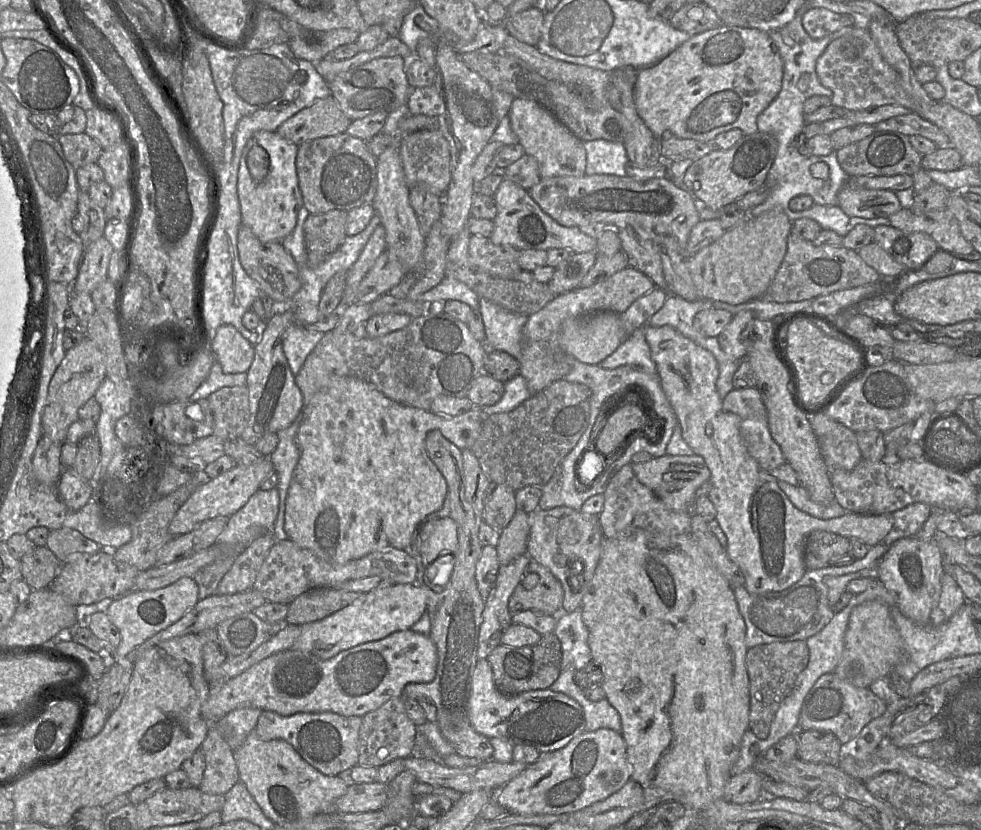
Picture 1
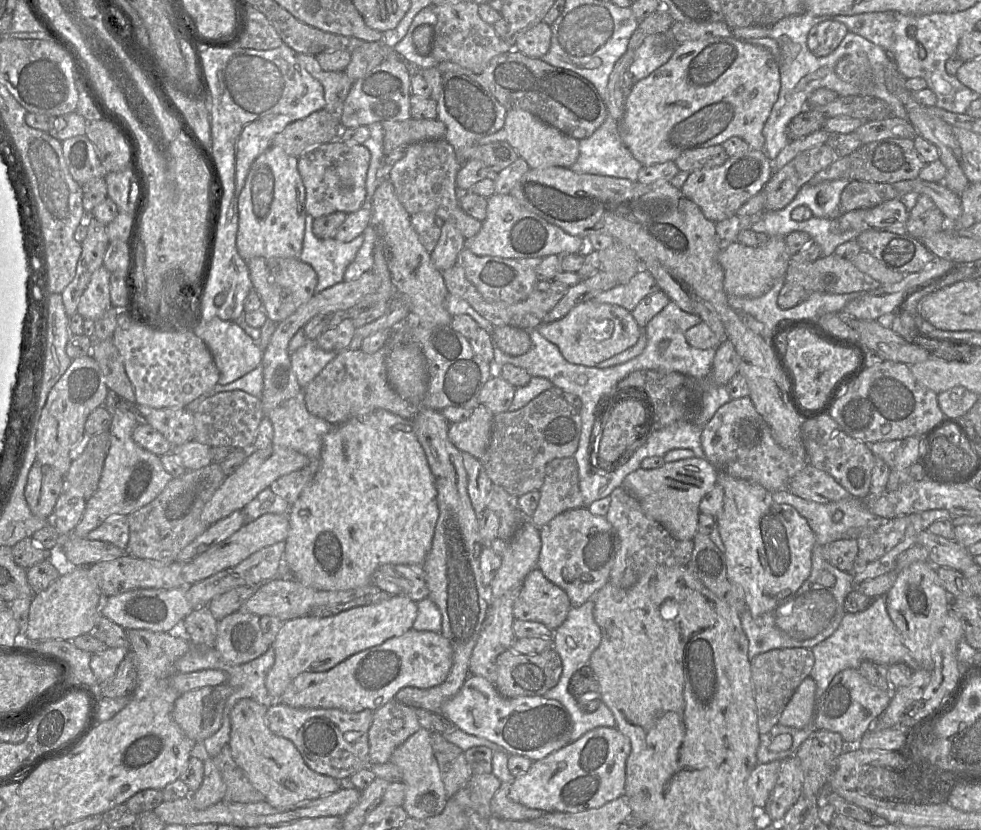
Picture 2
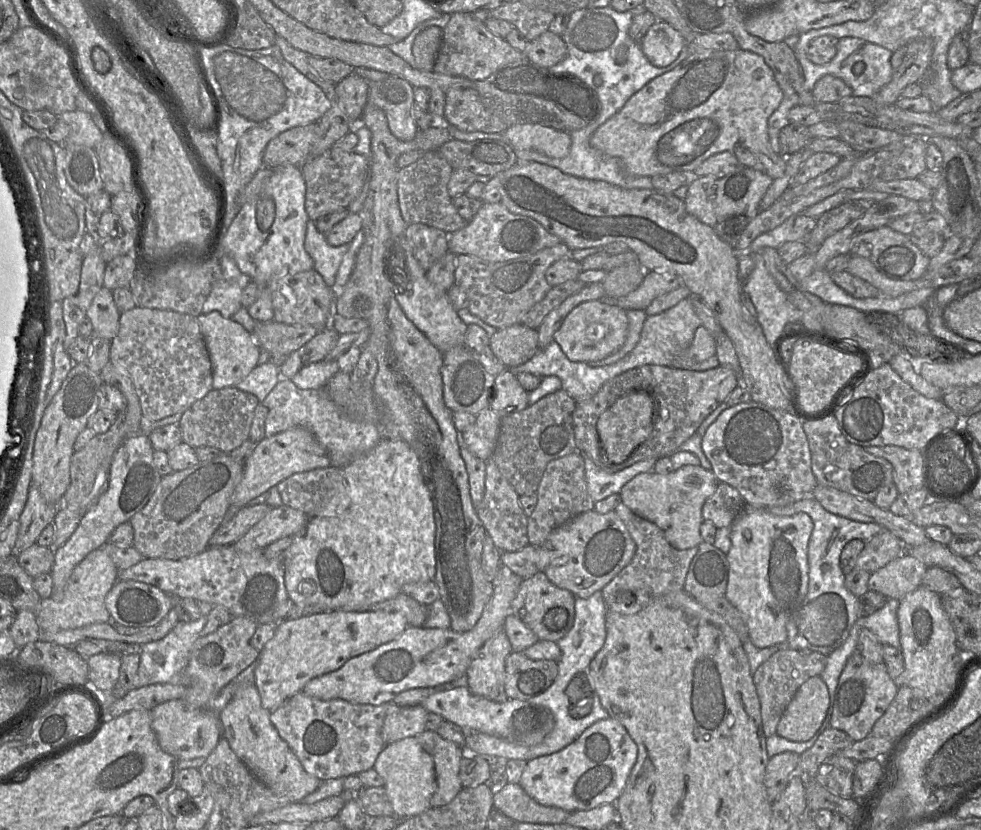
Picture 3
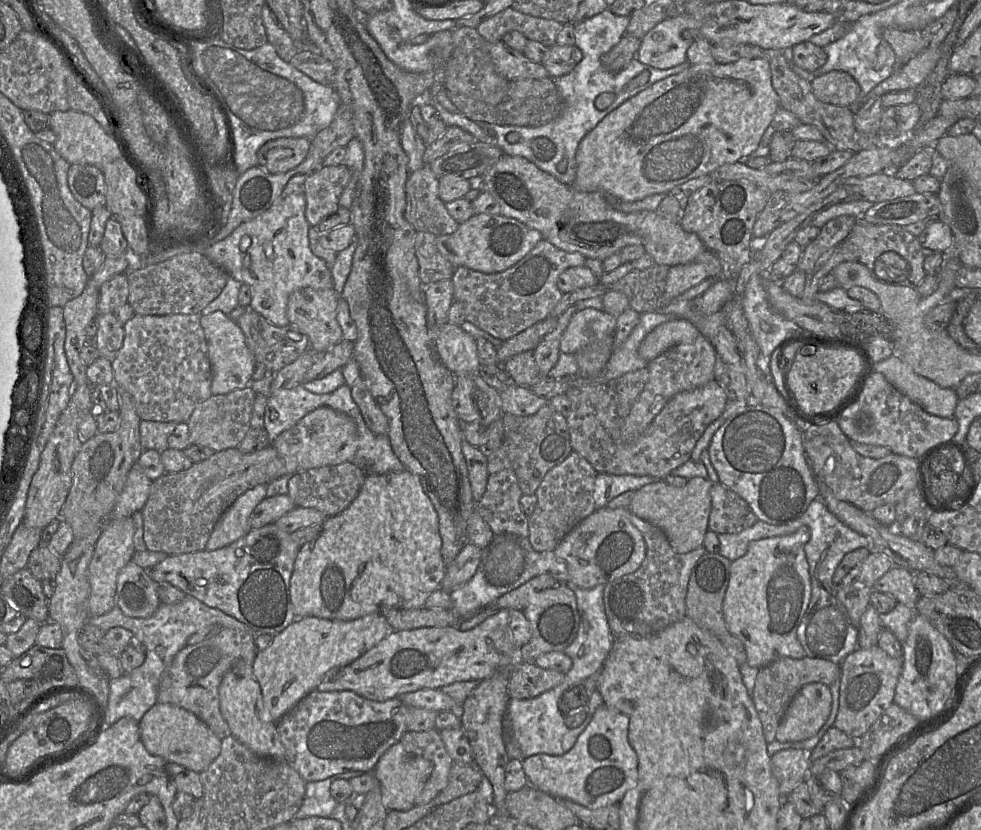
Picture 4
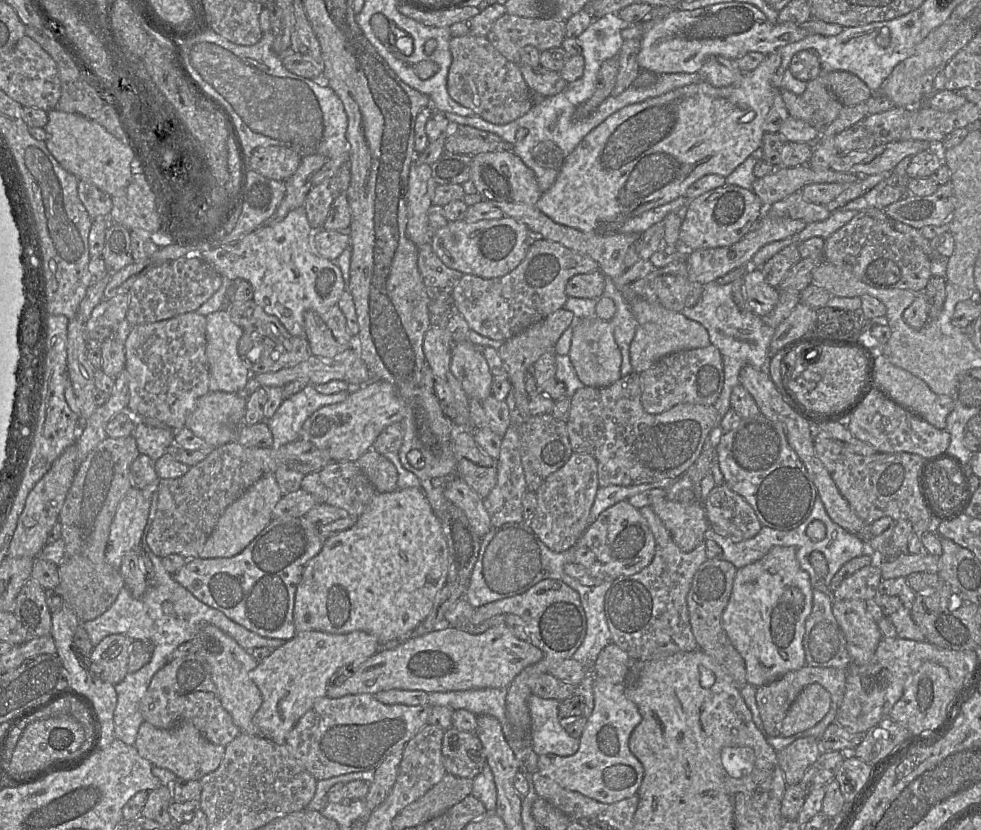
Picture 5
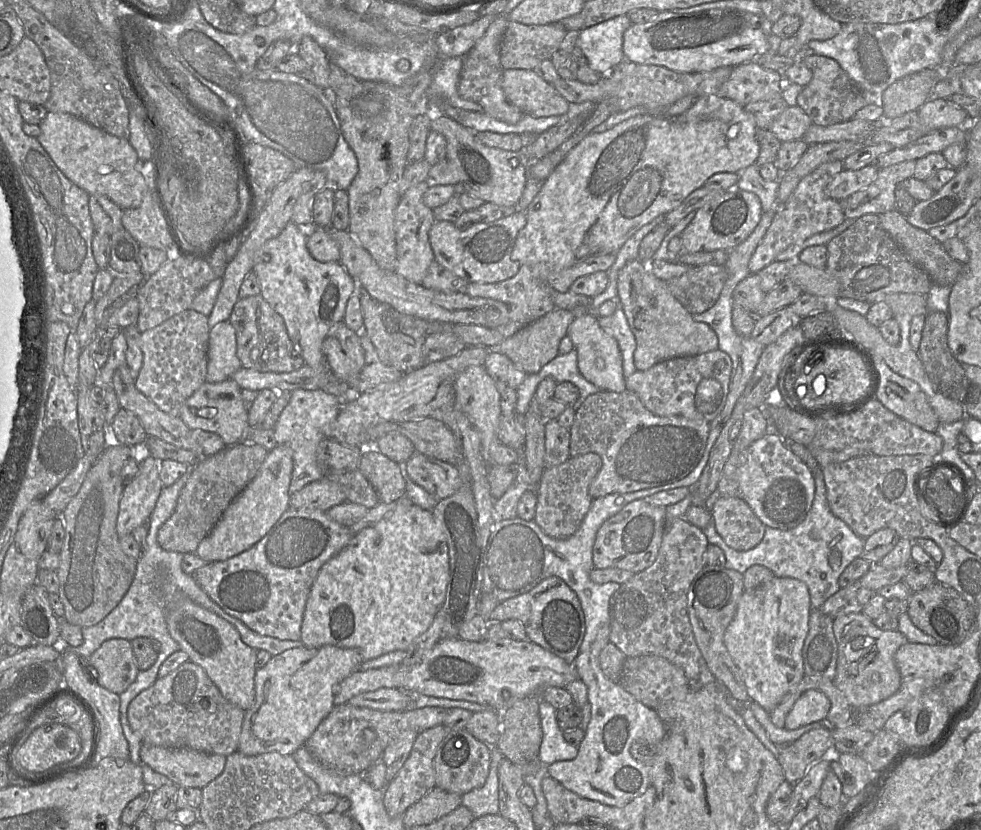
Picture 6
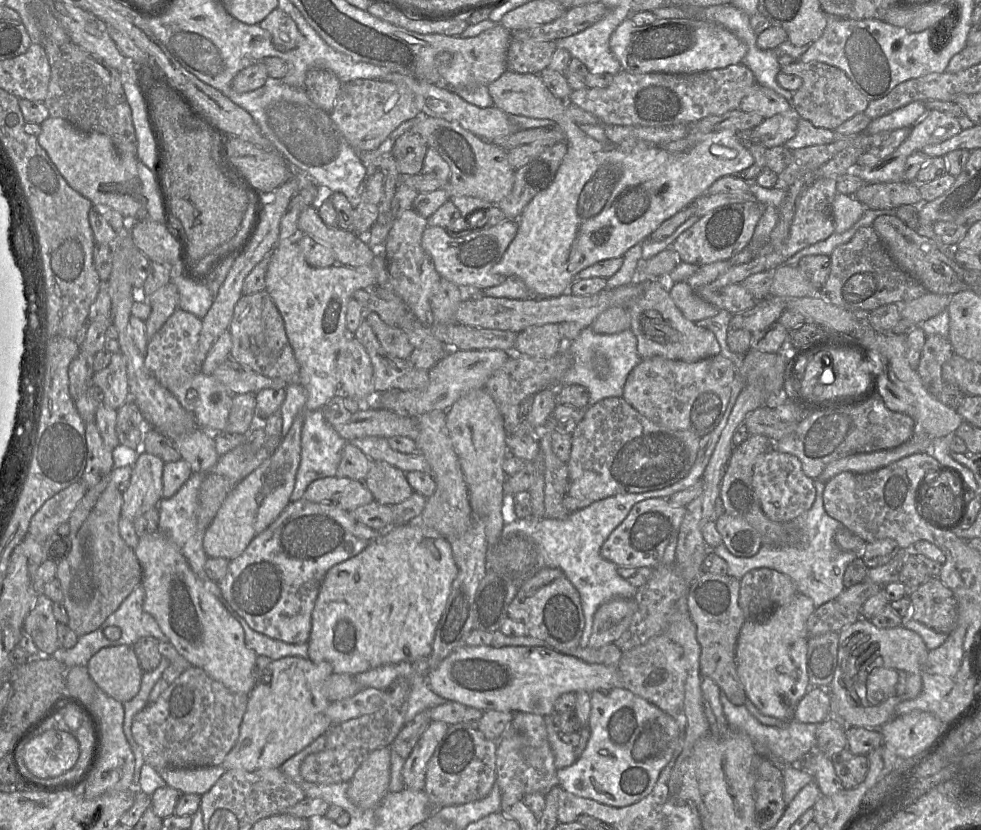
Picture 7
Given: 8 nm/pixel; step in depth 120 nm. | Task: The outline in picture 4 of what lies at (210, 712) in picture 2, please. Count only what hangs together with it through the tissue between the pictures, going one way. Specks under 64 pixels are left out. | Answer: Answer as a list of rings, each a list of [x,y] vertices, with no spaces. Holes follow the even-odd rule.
[[[156,703],[139,722],[140,738],[146,750],[187,770],[202,772],[221,751],[221,739],[194,713],[179,706]]]

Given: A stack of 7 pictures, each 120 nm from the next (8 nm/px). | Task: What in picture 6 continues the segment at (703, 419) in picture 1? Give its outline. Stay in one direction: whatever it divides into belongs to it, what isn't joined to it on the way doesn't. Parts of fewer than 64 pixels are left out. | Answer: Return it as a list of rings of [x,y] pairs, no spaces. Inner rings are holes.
[[[774,576],[761,586],[743,592],[735,617],[725,631],[725,645],[741,672],[749,700],[758,703],[767,712],[771,712],[805,676],[802,650],[808,634],[811,611],[810,593],[804,582]]]

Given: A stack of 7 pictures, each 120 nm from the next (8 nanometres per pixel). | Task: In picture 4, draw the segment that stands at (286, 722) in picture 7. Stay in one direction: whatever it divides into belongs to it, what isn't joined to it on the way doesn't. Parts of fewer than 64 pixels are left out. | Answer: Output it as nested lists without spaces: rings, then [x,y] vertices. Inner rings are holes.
[[[381,612],[354,620],[314,616],[296,618],[273,637],[266,649],[257,653],[252,664],[253,674],[261,687],[264,707],[271,719],[277,723],[307,694],[316,690],[331,670],[351,664],[391,632],[392,628]]]

